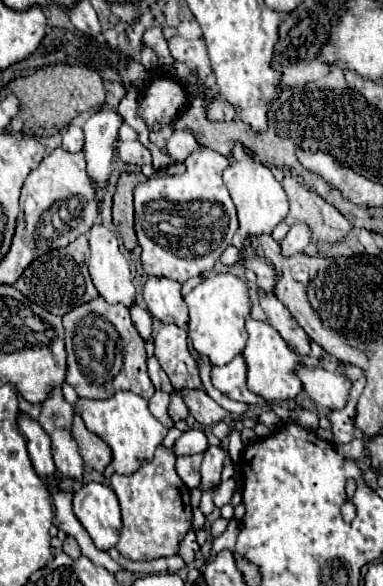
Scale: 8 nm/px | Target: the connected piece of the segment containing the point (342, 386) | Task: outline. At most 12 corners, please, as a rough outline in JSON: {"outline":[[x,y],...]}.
{"outline":[[300,369],[304,393],[328,409],[346,405],[352,383],[342,373]]}

